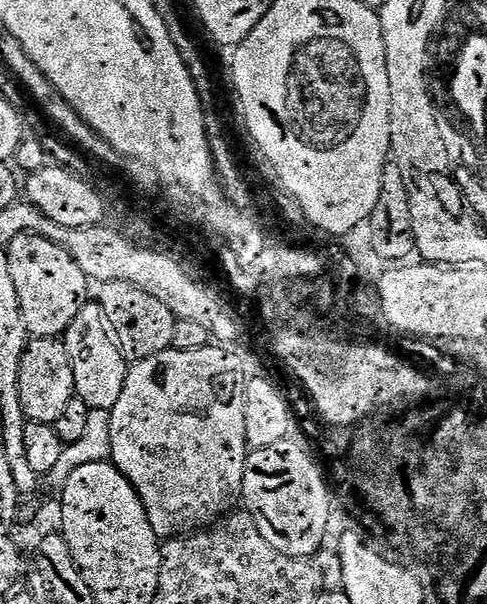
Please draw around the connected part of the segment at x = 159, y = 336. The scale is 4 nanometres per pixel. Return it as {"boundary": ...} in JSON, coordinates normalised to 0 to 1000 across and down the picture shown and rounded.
{"boundary":[[[218,465],[205,478],[207,512],[232,543],[230,556],[259,593],[292,598],[353,573],[366,530],[351,515],[343,515],[343,508],[335,508],[335,502],[326,502],[326,495],[251,465]]]}

